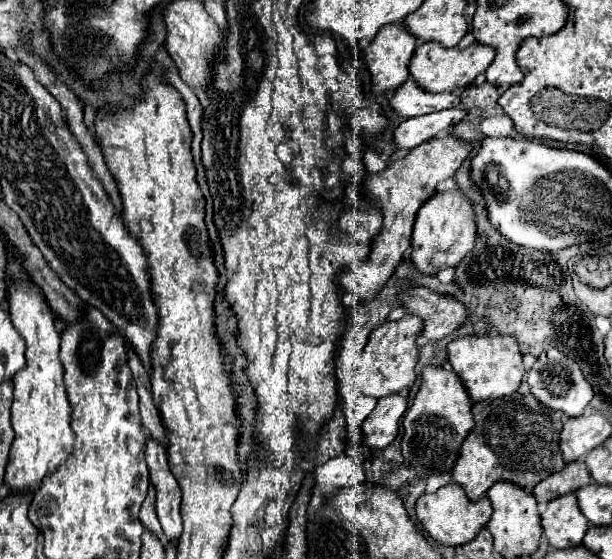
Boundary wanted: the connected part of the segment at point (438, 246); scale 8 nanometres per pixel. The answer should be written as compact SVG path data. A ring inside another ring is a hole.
M453 178L442 181L436 193L420 207L412 233L412 265L424 275L436 275L440 269L456 267L476 243L476 223L472 203L460 193Z

